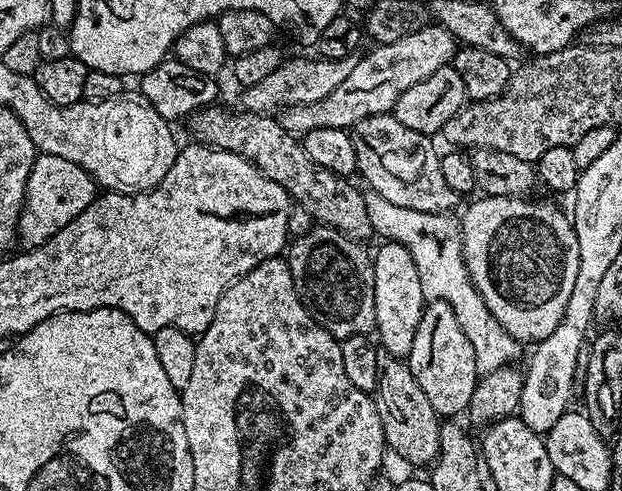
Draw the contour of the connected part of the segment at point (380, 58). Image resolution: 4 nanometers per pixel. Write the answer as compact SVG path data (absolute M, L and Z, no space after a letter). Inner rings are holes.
M434 22L426 24L424 28L417 30L417 34L409 34L405 38L397 38L397 42L372 47L373 50L368 56L365 54L359 56L357 66L353 66L353 70L349 70L349 78L345 78L345 82L341 82L341 86L337 86L337 90L333 90L333 94L321 98L321 102L309 102L307 106L282 109L277 116L278 122L289 133L306 134L309 130L318 128L350 130L357 122L370 116L388 115L394 109L397 98L401 98L401 94L405 94L405 90L409 90L409 86L417 86L417 82L429 78L429 74L433 74L433 70L448 67L454 61L456 47L457 41L449 34L449 30L445 30Z

